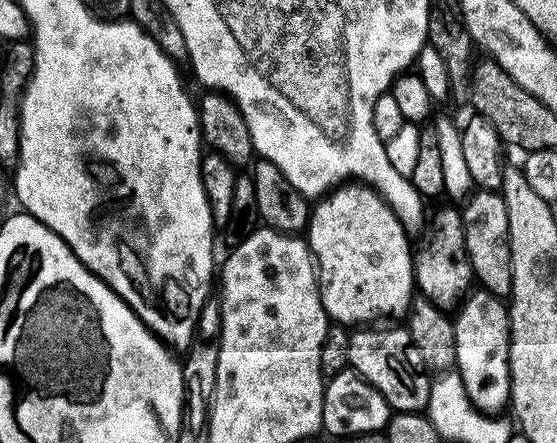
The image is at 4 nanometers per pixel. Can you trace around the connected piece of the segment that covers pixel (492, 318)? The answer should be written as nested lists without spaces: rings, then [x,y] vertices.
[[[477,289],[468,299],[468,304],[454,315],[454,367],[459,372],[462,385],[469,401],[477,411],[498,413],[502,407],[507,408],[512,398],[512,378],[508,365],[508,324],[503,306],[492,307],[498,303],[497,296],[483,289]]]

